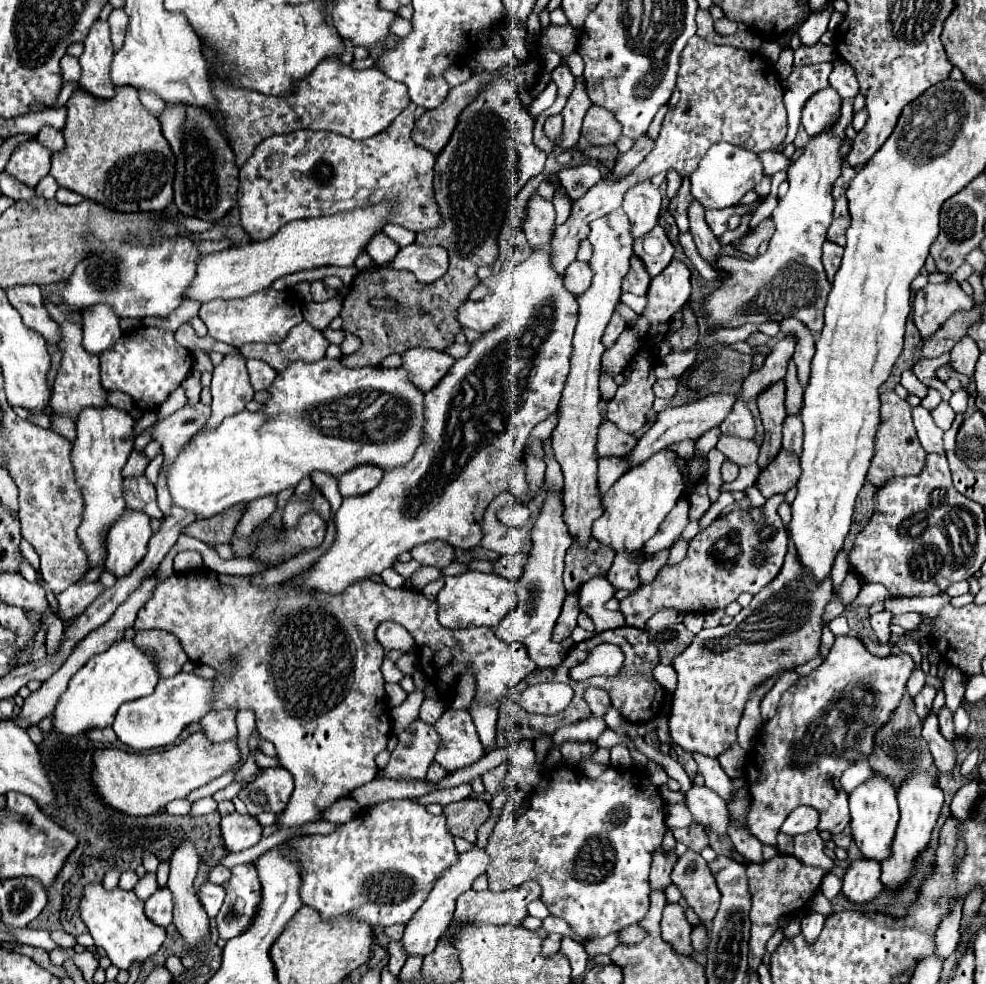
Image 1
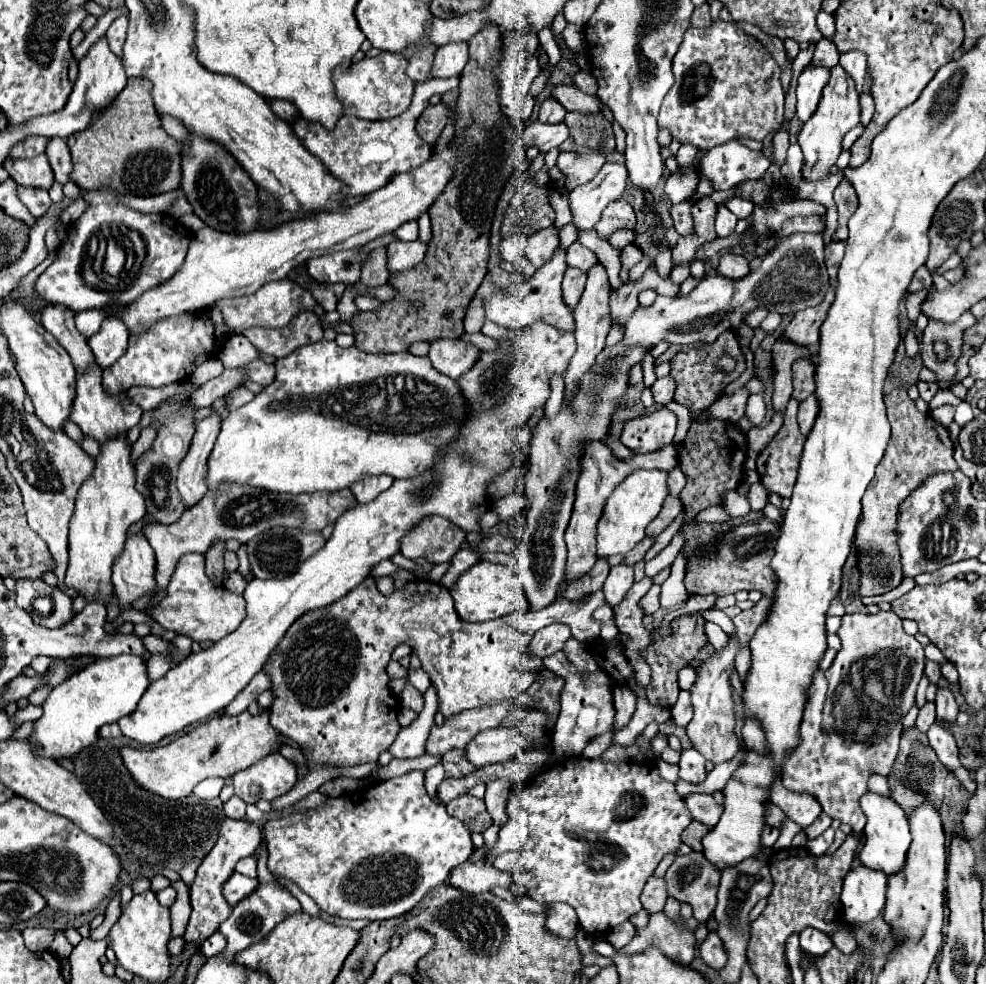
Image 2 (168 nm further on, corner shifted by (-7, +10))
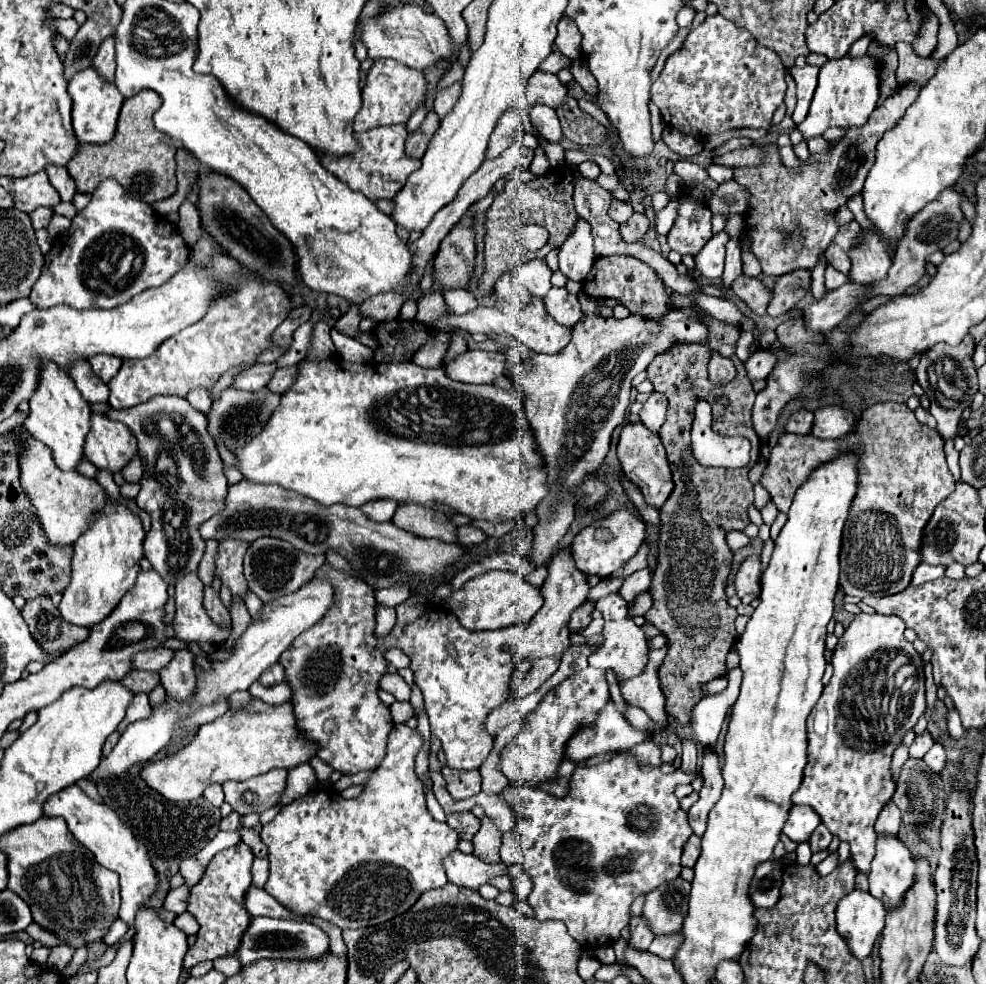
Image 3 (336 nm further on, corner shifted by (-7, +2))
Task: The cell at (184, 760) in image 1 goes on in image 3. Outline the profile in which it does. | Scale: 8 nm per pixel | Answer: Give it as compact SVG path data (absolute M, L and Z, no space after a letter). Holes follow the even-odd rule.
M254 699L248 709L238 711L236 715L226 711L216 721L202 725L194 739L180 751L166 755L160 761L146 763L140 769L140 777L170 801L192 801L202 797L202 791L212 783L226 783L230 779L246 781L272 769L290 769L308 761L314 753L316 745L306 743L296 735L290 703L272 707Z

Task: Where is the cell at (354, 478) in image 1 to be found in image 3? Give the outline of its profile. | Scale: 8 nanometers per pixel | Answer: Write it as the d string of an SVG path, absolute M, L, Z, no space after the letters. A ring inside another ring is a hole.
M374 499L370 503L364 503L360 509L362 513L368 517L368 519L374 519L374 521L390 521L394 511L396 511L398 503L396 501L390 501L390 499Z

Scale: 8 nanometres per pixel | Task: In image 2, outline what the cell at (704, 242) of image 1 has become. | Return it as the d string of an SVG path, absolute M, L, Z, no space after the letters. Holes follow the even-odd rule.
M724 253L718 265L718 273L722 273L728 279L740 279L742 275L750 273L748 259L744 255L734 255L734 253Z

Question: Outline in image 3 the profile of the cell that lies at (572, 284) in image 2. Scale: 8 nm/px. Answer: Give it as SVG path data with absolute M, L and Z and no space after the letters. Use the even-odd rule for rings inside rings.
M552 287L548 291L548 295L544 297L544 303L546 303L546 309L550 311L550 315L562 325L572 327L580 319L578 297L568 293L566 287Z

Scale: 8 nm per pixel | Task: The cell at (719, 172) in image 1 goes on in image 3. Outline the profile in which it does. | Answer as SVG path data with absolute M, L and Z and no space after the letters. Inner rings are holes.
M712 163L712 165L708 167L708 173L710 173L710 177L712 177L714 181L718 181L718 183L724 183L724 181L728 181L728 179L734 179L734 167L726 167L726 165L716 165L716 163Z

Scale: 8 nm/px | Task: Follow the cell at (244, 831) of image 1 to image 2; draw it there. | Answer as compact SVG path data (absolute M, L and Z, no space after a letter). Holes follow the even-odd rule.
M224 819L220 827L220 835L216 845L210 849L210 853L204 857L204 863L200 865L194 883L190 885L190 903L192 903L192 917L188 923L188 929L184 933L186 943L190 945L202 945L206 937L218 931L220 923L230 917L232 905L226 903L222 885L228 881L228 877L234 873L234 867L240 859L254 855L256 847L262 843L262 831L260 825L250 823L250 821L234 821L234 819Z

